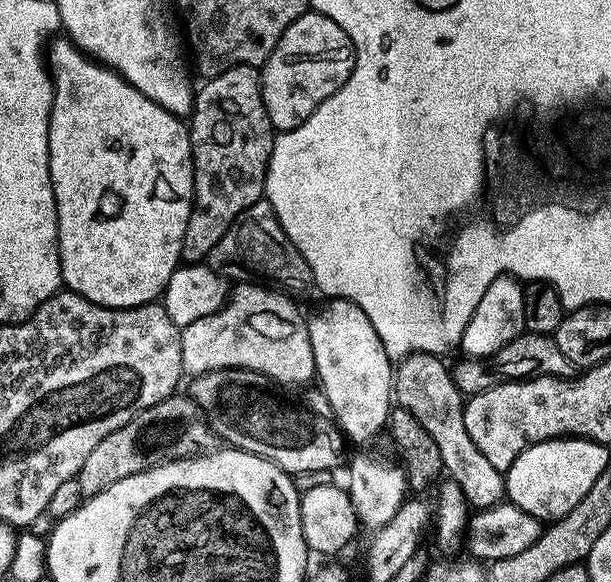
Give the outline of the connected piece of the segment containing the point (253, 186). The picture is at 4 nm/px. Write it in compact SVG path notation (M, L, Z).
M234 65L232 69L227 69L216 77L208 77L202 83L204 85L198 86L195 104L189 114L191 160L195 166L195 195L181 252L182 260L187 263L202 262L236 217L264 196L267 161L271 158L273 144L271 121L263 106L261 73L256 66Z

